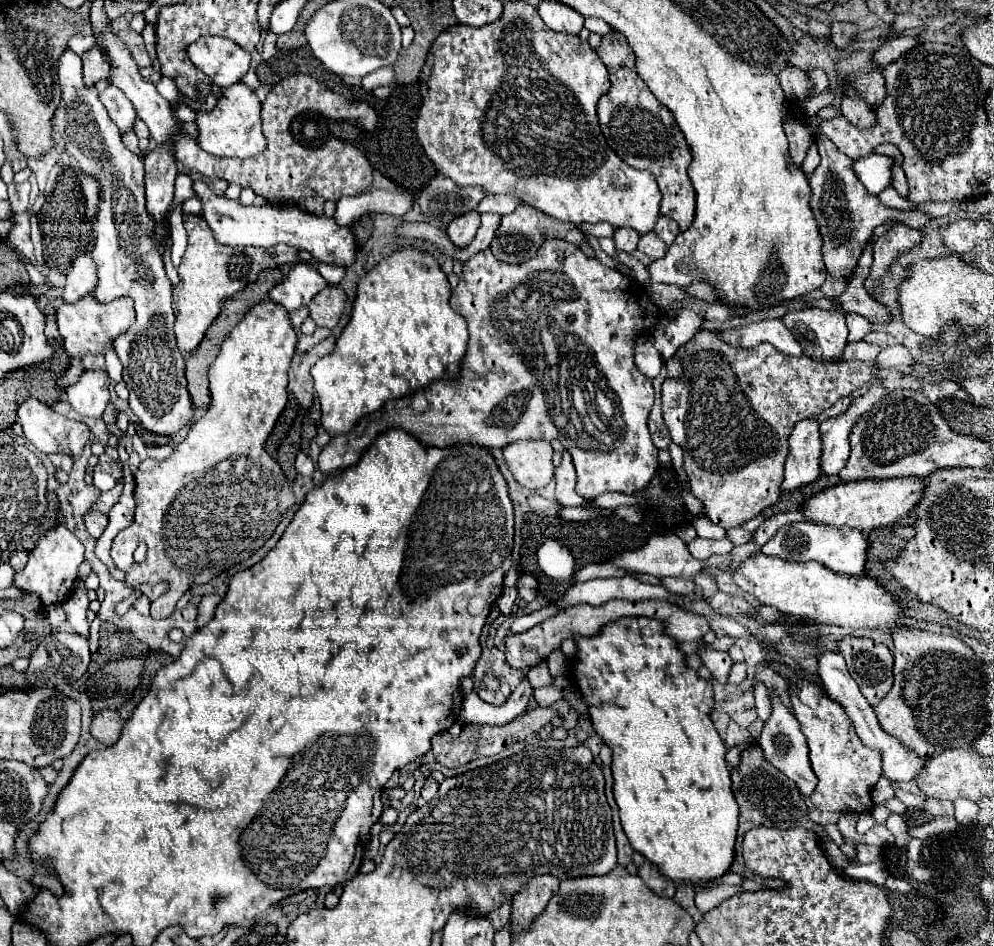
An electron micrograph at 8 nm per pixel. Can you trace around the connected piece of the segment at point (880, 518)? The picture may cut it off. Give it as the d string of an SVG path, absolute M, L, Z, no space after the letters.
M896 477L896 479L870 479L870 481L850 481L850 483L840 483L836 487L830 487L826 491L816 493L812 499L808 499L804 503L804 515L814 521L814 523L826 523L826 525L834 525L834 527L856 527L856 529L876 529L876 527L884 527L884 525L892 525L896 523L900 517L906 517L916 503L920 503L922 495L924 495L924 479L922 477Z

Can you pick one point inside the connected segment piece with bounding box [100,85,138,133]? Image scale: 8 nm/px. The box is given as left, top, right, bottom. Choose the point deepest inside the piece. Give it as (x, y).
(119, 108)

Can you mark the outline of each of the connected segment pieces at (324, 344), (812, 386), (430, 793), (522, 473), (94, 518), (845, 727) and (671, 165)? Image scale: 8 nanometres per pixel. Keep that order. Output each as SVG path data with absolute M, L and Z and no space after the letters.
M328 337L324 341L320 341L316 347L312 347L310 351L306 353L296 353L292 357L292 363L290 363L290 371L288 371L288 389L296 395L298 403L308 409L314 401L314 381L312 381L312 375L310 375L310 367L324 355L328 355L328 351L334 349L334 343L336 339L334 337Z
M702 329L666 359L666 369L668 375L662 383L662 411L672 441L684 451L690 493L702 501L702 515L726 531L754 519L762 509L778 501L792 427L798 421L814 419L840 397L852 395L856 389L878 377L876 361L850 359L816 363L808 357L784 355L770 343L738 349L722 343L718 335L708 329Z
M426 777L426 783L424 783L424 787L422 787L422 799L424 801L430 801L430 799L434 799L436 797L436 793L438 793L438 783L436 783L436 779L434 777Z
M516 441L504 447L504 459L510 471L516 481L530 491L546 487L552 481L552 453L554 449L548 441Z
M88 511L84 515L84 525L86 525L88 535L94 537L94 539L98 539L102 535L102 531L106 529L106 525L108 525L108 517L102 515L100 511Z
M796 679L790 683L790 699L792 711L802 725L802 733L806 735L810 747L812 769L818 777L818 785L810 795L812 803L820 811L836 811L836 813L864 813L872 809L872 789L878 781L878 773L882 769L880 751L862 745L852 729L852 723L844 709L826 697L816 683L806 679Z
M614 31L612 35L604 37L600 47L596 49L598 57L606 65L610 73L612 87L606 95L598 101L598 117L602 133L608 141L608 145L614 149L614 153L626 161L634 169L648 169L662 191L662 203L660 211L668 217L672 217L682 231L686 231L694 221L694 207L696 207L696 195L692 189L692 183L688 179L688 165L692 161L690 147L684 139L684 133L680 131L672 111L664 107L642 83L636 67L634 67L634 51L628 47L624 35L620 31Z

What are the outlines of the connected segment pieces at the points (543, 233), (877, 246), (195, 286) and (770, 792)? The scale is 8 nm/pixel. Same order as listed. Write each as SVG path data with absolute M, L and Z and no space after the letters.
M522 205L518 207L514 213L510 215L504 215L502 217L502 223L494 235L494 241L490 245L494 257L498 261L504 261L504 263L522 263L522 261L528 261L536 255L538 247L542 245L544 239L548 237L554 237L554 239L564 239L564 241L570 241L570 243L576 243L580 245L584 241L584 235L576 229L576 225L572 223L566 223L566 221L558 221L558 219L552 219L528 205Z
M894 223L876 243L874 243L874 263L870 269L870 275L864 281L866 291L872 297L878 297L880 293L880 281L890 271L894 259L902 253L908 253L910 249L918 247L922 243L924 235L912 227L906 227L904 223Z
M184 221L184 227L188 231L188 247L182 257L182 263L178 267L180 273L180 283L174 287L174 313L176 313L176 341L180 351L196 351L200 341L204 339L206 329L212 325L212 321L218 317L222 305L226 299L230 299L234 293L244 289L248 283L254 283L258 273L264 269L276 269L286 263L298 261L298 249L218 249L220 245L214 241L212 233L190 233L190 221Z
M746 747L746 749L742 751L742 765L738 765L738 769L732 771L732 791L734 791L736 801L738 801L738 805L740 805L740 829L738 829L738 839L736 839L736 861L734 861L734 865L732 865L730 871L740 873L740 875L744 875L744 877L748 877L748 879L762 882L770 889L781 889L786 886L786 883L780 879L766 879L766 877L762 879L759 875L752 873L752 871L744 865L744 861L742 861L742 841L744 841L746 831L750 831L750 829L754 829L754 827L762 827L762 825L780 829L790 829L794 827L812 829L812 831L818 833L820 845L824 847L824 853L826 853L828 861L830 861L836 869L846 869L846 867L848 867L848 863L850 863L848 857L846 857L846 855L840 851L840 847L826 835L824 827L820 827L820 825L816 825L814 821L810 821L808 807L806 807L806 803L802 801L796 783L792 783L786 775L782 775L776 767L772 767L772 765L764 759L760 747Z

